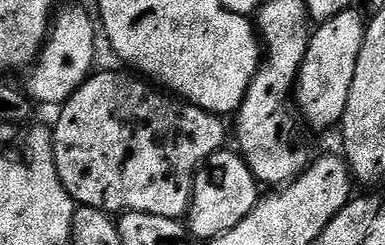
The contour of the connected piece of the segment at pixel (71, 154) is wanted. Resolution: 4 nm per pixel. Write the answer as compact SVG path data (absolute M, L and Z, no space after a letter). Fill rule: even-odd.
M118 70L91 73L73 96L61 103L58 119L52 122L56 172L78 206L105 210L111 216L148 212L152 216L185 219L190 213L198 168L227 145L228 126L219 115L171 96L133 73L125 73Z

